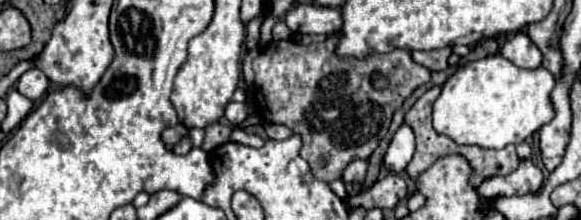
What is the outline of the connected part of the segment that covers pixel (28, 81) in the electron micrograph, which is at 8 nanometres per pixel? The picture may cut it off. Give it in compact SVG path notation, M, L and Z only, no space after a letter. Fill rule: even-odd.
M37 68L27 70L27 72L19 78L19 82L17 82L17 90L19 90L23 96L27 96L29 100L39 100L39 98L45 94L47 86L49 86L47 76L45 76L41 70L37 70Z

